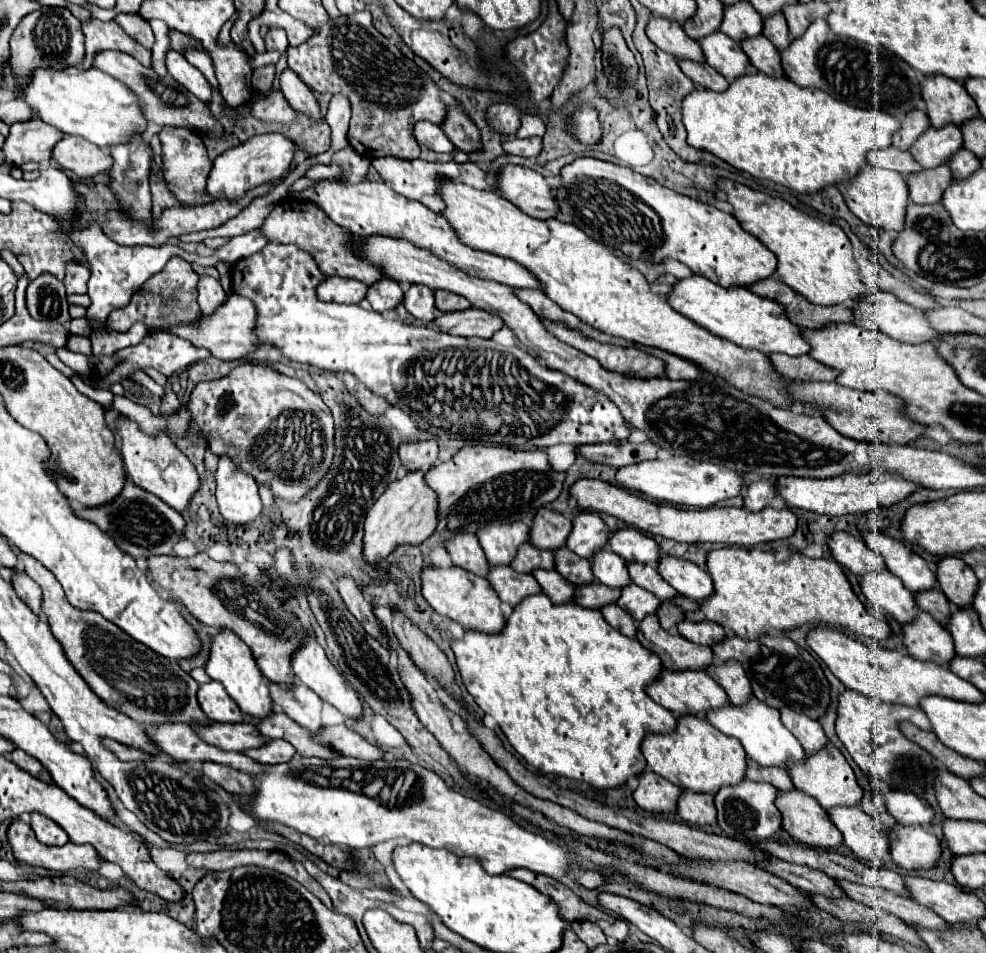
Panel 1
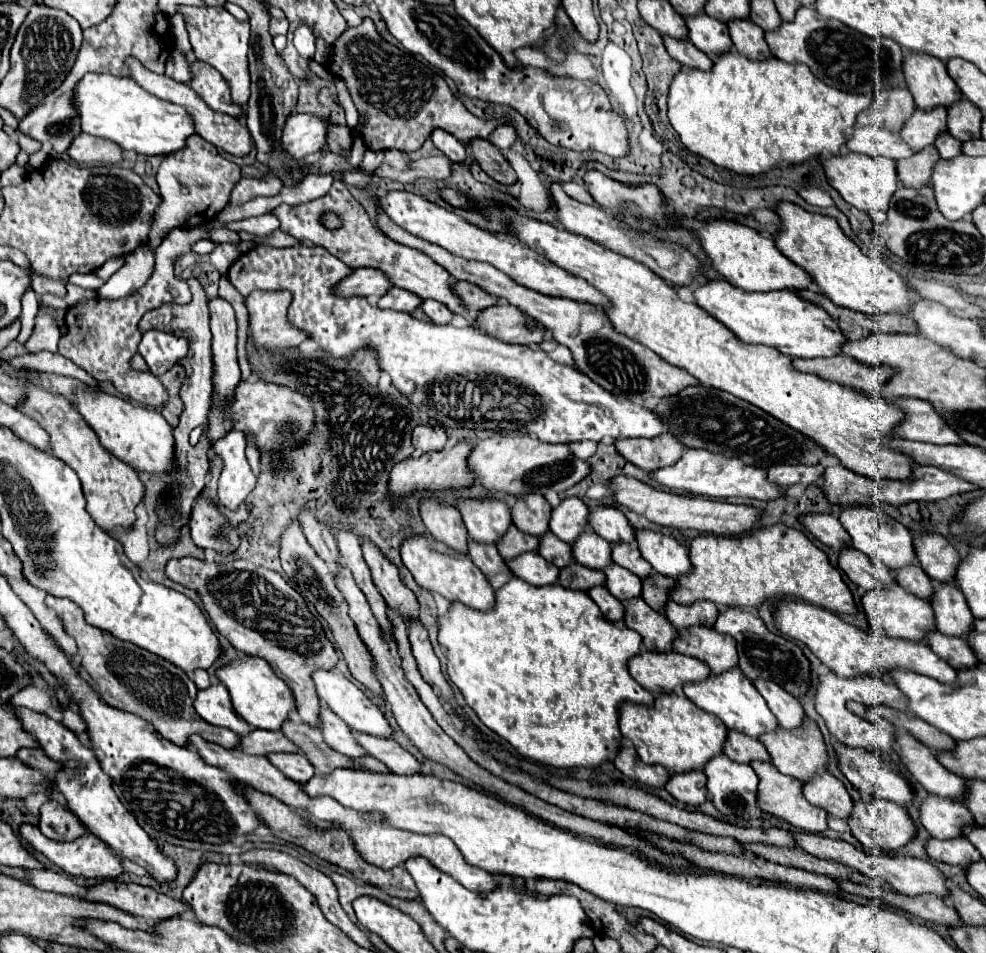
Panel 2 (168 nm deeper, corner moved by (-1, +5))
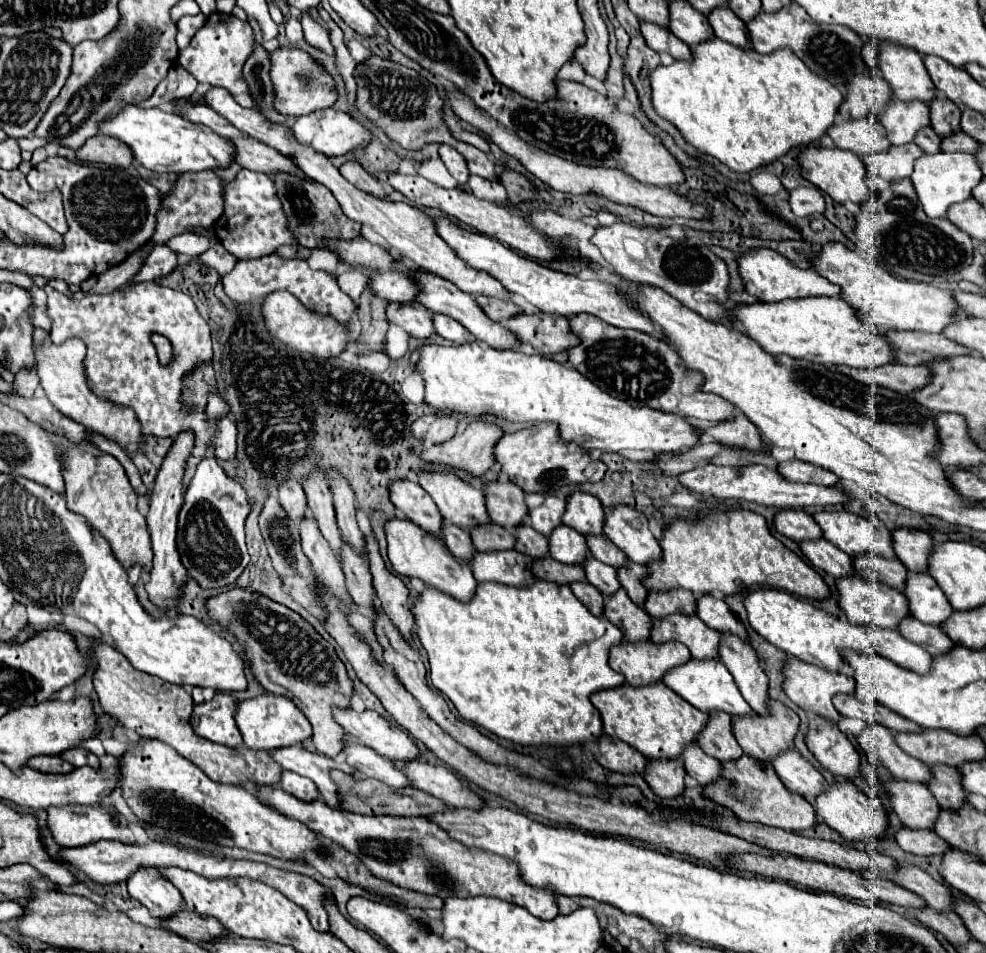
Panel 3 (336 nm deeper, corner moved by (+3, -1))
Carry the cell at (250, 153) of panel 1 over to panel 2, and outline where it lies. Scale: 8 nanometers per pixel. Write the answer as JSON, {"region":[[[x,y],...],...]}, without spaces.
{"region":[[[291,114],[283,130],[283,148],[291,158],[305,158],[327,148],[331,120],[317,114]]]}

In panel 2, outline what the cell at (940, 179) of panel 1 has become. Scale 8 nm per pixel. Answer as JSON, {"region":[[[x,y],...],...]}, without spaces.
{"region":[[[935,146],[923,148],[919,152],[913,152],[909,158],[895,160],[897,164],[897,178],[903,182],[907,188],[919,188],[927,186],[931,178],[931,168],[937,164],[939,152]]]}

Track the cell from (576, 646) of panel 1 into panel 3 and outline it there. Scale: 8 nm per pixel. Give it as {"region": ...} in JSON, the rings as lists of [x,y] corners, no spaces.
{"region":[[[537,580],[533,586],[529,588],[513,588],[513,586],[505,586],[505,584],[493,584],[493,582],[485,582],[477,586],[477,592],[473,596],[473,600],[469,604],[463,604],[455,598],[451,598],[449,594],[443,594],[435,588],[425,588],[425,592],[421,594],[421,598],[411,606],[411,612],[415,616],[417,622],[417,636],[423,644],[423,648],[427,650],[429,656],[429,676],[433,686],[443,692],[453,706],[457,708],[459,716],[467,722],[473,722],[477,726],[487,728],[489,732],[493,732],[495,736],[521,744],[521,746],[553,746],[553,748],[567,748],[567,746],[579,746],[579,744],[587,744],[587,742],[597,742],[599,736],[603,736],[603,720],[599,710],[591,704],[589,696],[593,692],[599,690],[607,690],[607,688],[619,688],[623,686],[625,678],[621,674],[617,674],[611,666],[609,666],[609,650],[611,646],[623,642],[623,634],[611,624],[605,622],[605,618],[597,618],[593,616],[577,598],[575,594],[571,594],[569,586],[559,586],[553,582],[545,582],[545,580]]]}

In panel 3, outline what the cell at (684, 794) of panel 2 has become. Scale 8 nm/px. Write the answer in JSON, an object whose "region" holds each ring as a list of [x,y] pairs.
{"region":[[[655,760],[647,764],[645,780],[651,790],[661,798],[675,798],[685,790],[685,766],[681,760]]]}

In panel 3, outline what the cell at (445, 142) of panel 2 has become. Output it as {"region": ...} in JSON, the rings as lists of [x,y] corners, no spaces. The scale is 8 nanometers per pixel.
{"region":[[[441,144],[441,146],[439,146],[439,156],[441,156],[445,168],[449,170],[449,174],[451,174],[457,182],[463,182],[463,184],[465,184],[467,178],[469,178],[469,168],[467,168],[467,164],[465,164],[465,158],[463,158],[455,148],[451,148],[451,146],[447,146],[447,144]]]}

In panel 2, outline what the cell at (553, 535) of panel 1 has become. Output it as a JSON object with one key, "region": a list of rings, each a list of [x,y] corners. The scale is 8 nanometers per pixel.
{"region":[[[523,494],[511,506],[511,520],[525,534],[541,536],[547,532],[547,512],[551,506],[541,494]]]}

